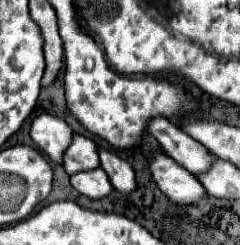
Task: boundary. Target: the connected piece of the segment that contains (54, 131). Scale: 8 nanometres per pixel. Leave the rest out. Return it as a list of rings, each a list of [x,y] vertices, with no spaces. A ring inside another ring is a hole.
[[[48,113],[38,115],[32,121],[32,129],[30,129],[30,137],[38,145],[38,149],[44,151],[56,163],[62,163],[62,155],[66,147],[70,147],[72,135],[74,133],[64,119]]]

